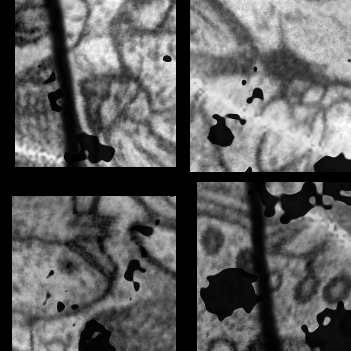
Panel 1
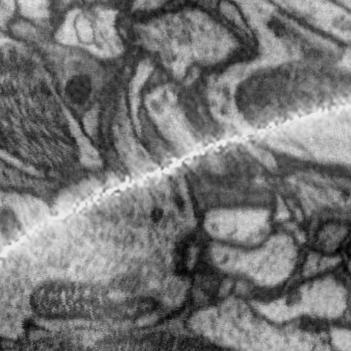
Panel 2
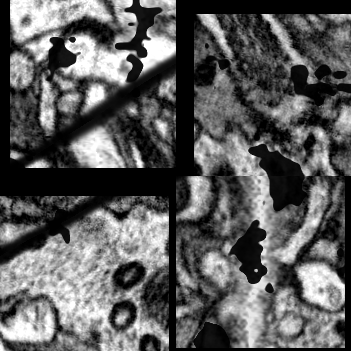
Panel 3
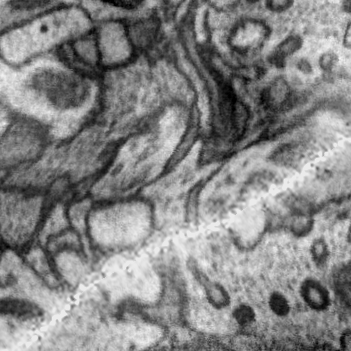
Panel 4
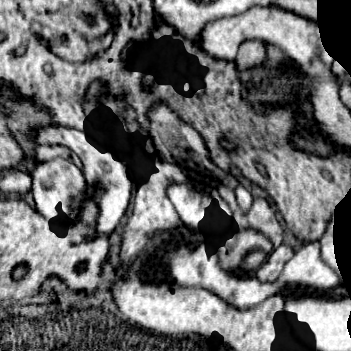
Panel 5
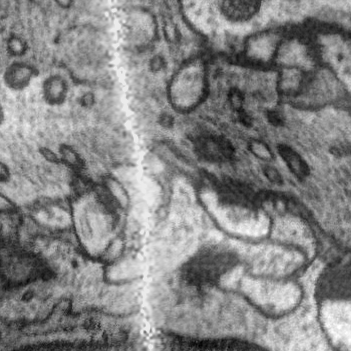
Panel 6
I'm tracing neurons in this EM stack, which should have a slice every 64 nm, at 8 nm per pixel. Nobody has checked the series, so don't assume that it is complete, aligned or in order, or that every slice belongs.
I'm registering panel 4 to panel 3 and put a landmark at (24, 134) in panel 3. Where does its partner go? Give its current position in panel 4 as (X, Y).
(43, 169)

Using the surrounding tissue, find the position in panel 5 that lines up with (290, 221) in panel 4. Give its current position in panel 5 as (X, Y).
(12, 188)

